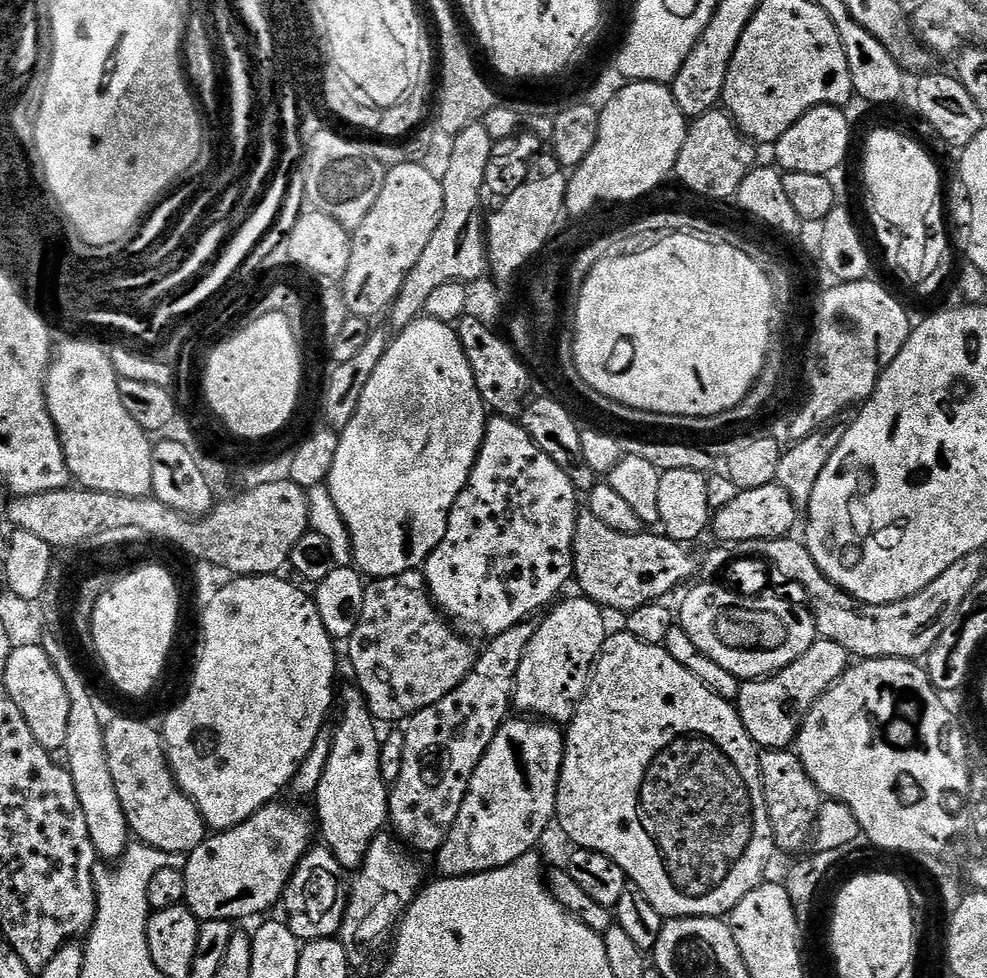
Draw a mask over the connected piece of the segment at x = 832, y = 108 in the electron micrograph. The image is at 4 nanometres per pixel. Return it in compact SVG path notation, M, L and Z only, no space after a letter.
M820 104L802 114L802 118L798 118L798 122L794 122L794 126L790 126L790 130L786 130L786 134L782 134L782 138L776 141L775 163L784 172L823 176L842 167L848 156L848 147L852 144L852 124L844 111L843 107L834 104Z

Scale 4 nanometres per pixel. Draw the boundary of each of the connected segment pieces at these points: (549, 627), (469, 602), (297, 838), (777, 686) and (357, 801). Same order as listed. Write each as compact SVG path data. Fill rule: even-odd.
M561 599L540 620L540 628L530 638L516 674L515 707L524 711L521 713L543 718L557 726L567 725L576 713L580 699L588 688L596 657L600 655L610 635L610 627L604 621L605 609L593 600L579 599Z
M499 414L493 415L489 419L476 465L472 468L467 486L462 490L462 494L458 494L458 502L454 502L446 526L446 534L442 538L442 542L438 542L438 546L428 555L428 559L422 565L428 590L432 594L432 599L436 601L436 607L443 611L457 632L468 638L477 638L476 636L493 638L510 630L511 627L518 626L524 620L543 613L561 595L559 592L567 586L568 580L570 584L574 576L572 570L574 554L572 551L574 550L574 534L576 533L576 517L578 515L576 496L578 496L578 490L570 482L566 470L562 470L562 466L558 466L558 462L554 462L554 458L550 458L550 454L546 454L546 450L539 448L526 428L523 428L515 419Z
M273 802L253 814L246 822L233 828L226 828L209 835L198 847L187 853L188 865L182 868L184 874L183 903L191 910L196 919L207 920L244 920L259 912L268 912L281 903L288 880L310 848L308 842L308 816L292 804Z
M817 638L810 650L802 654L802 658L798 658L782 671L759 680L743 681L734 703L750 738L764 750L787 749L795 741L805 716L818 702L818 698L826 694L826 690L844 675L849 666L848 652L842 650L838 642Z
M343 688L338 692L339 703L340 700L344 703L340 708L340 721L334 724L332 749L318 782L314 802L320 828L324 831L323 843L336 856L341 869L356 870L366 858L372 840L383 833L389 823L390 786L382 778L382 736L376 733L377 721L373 720L359 688Z

